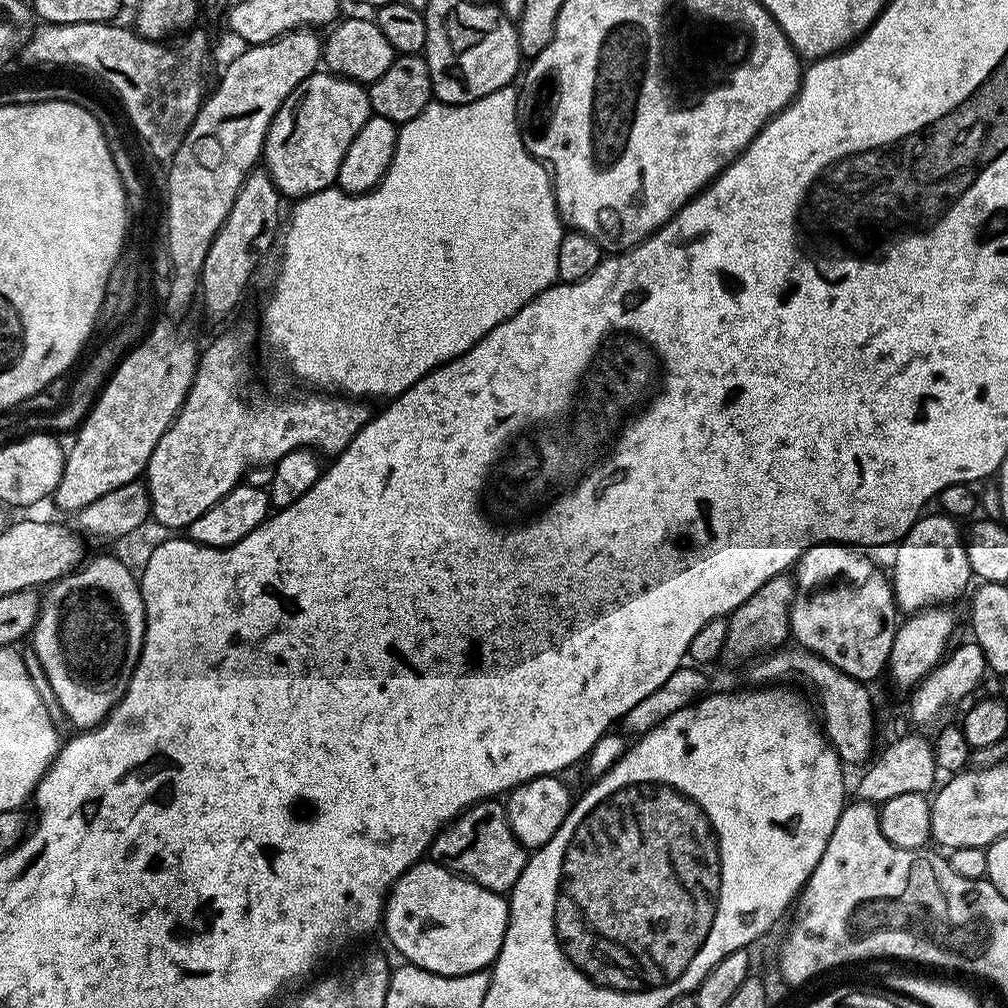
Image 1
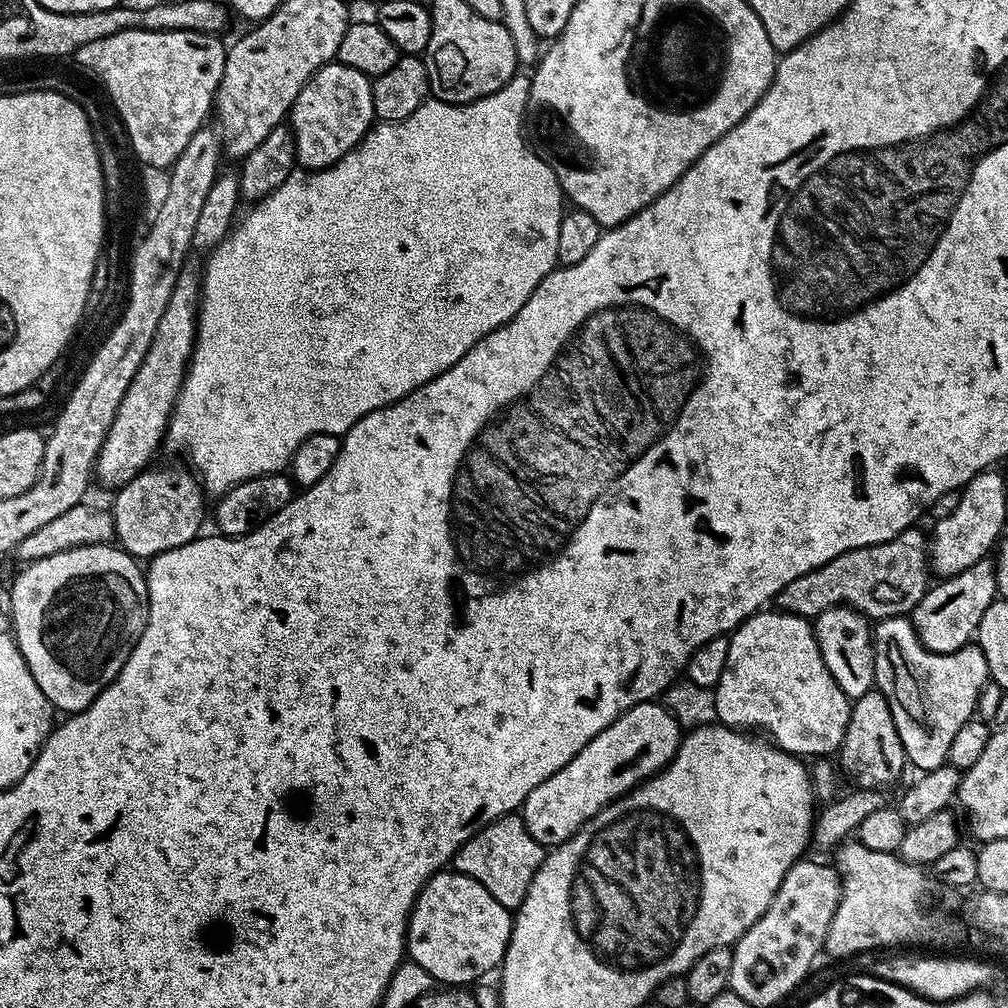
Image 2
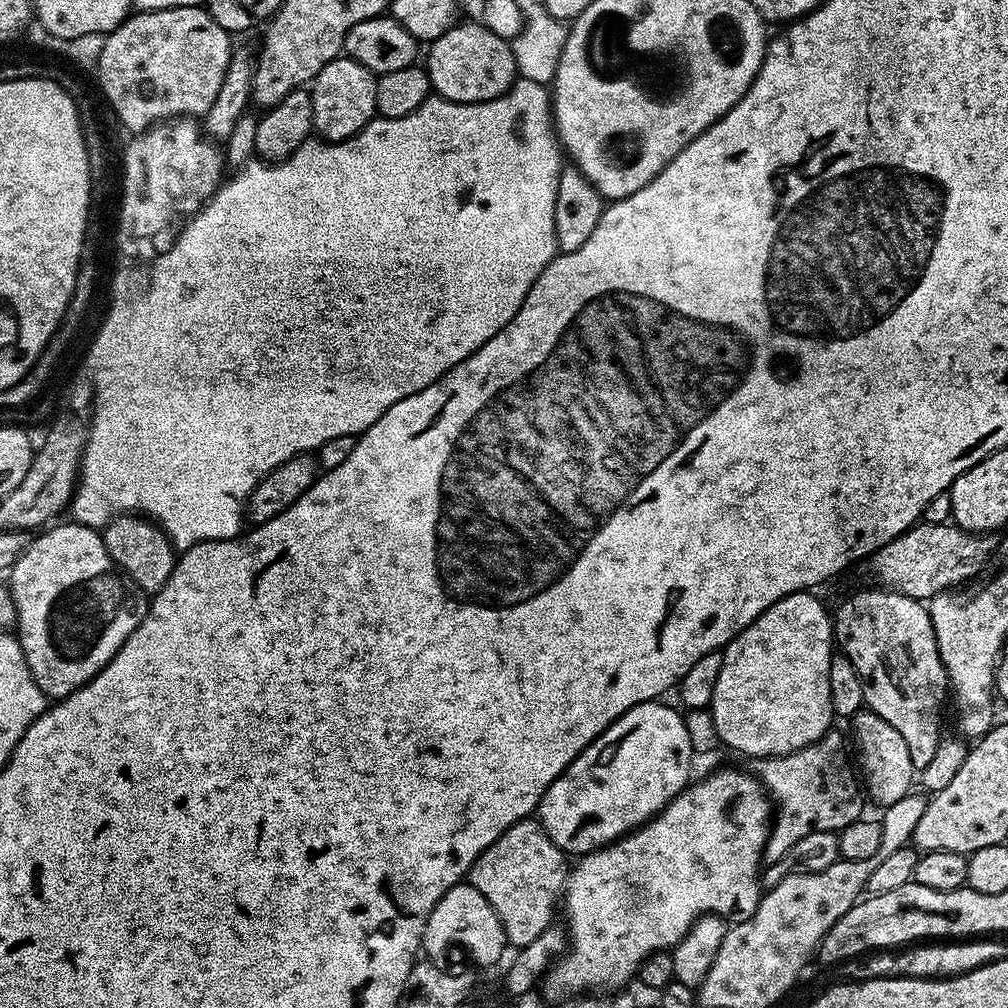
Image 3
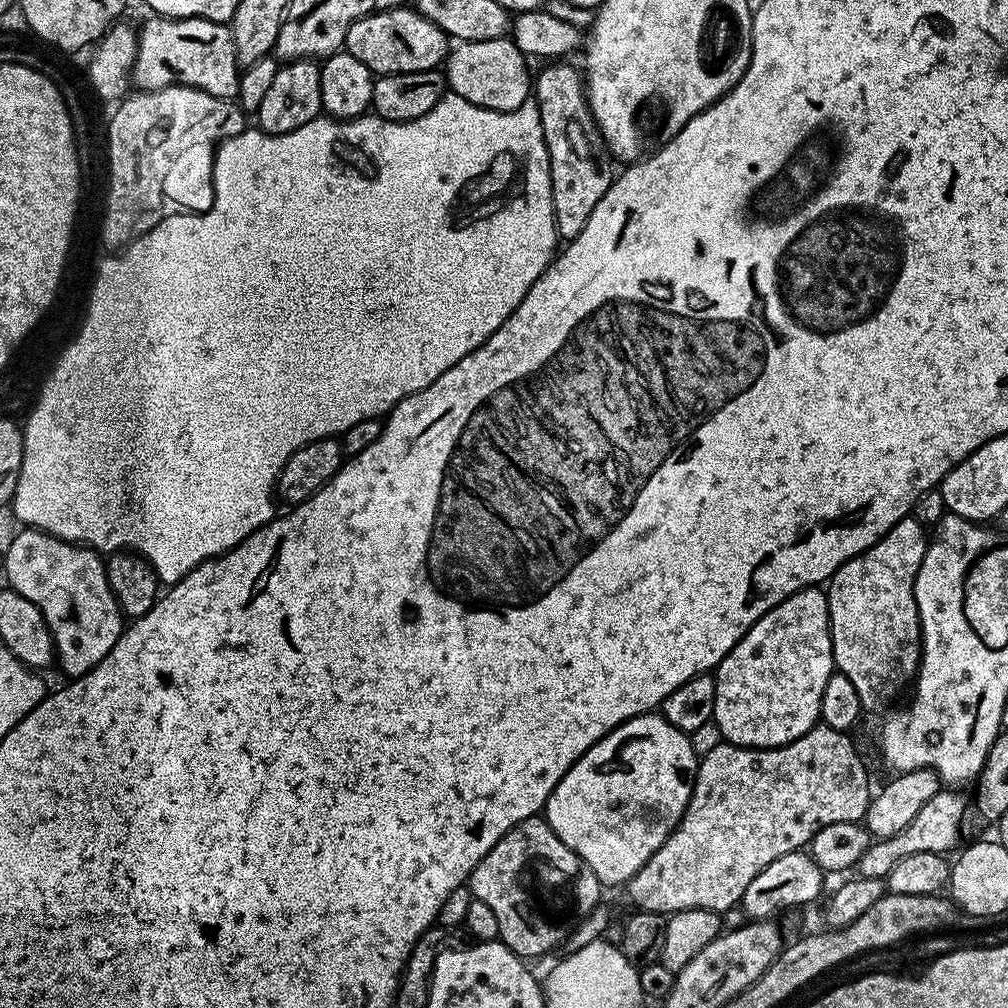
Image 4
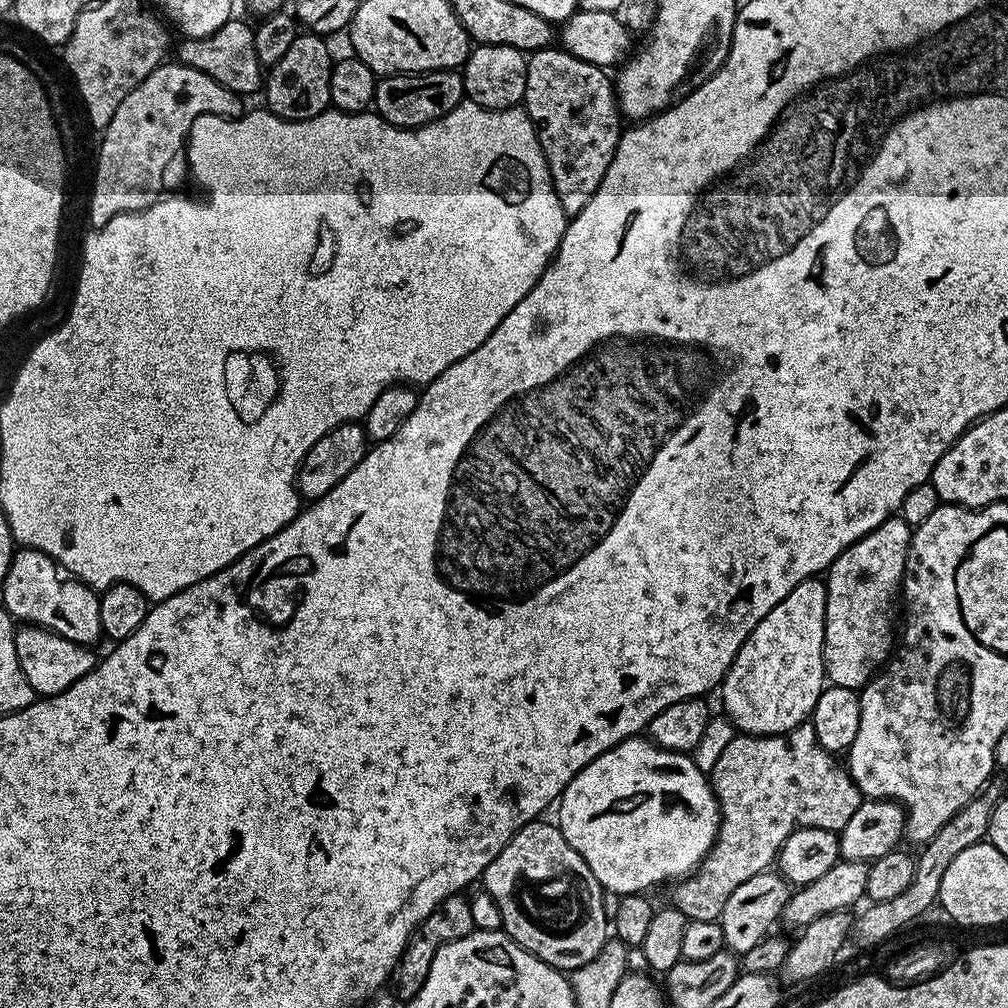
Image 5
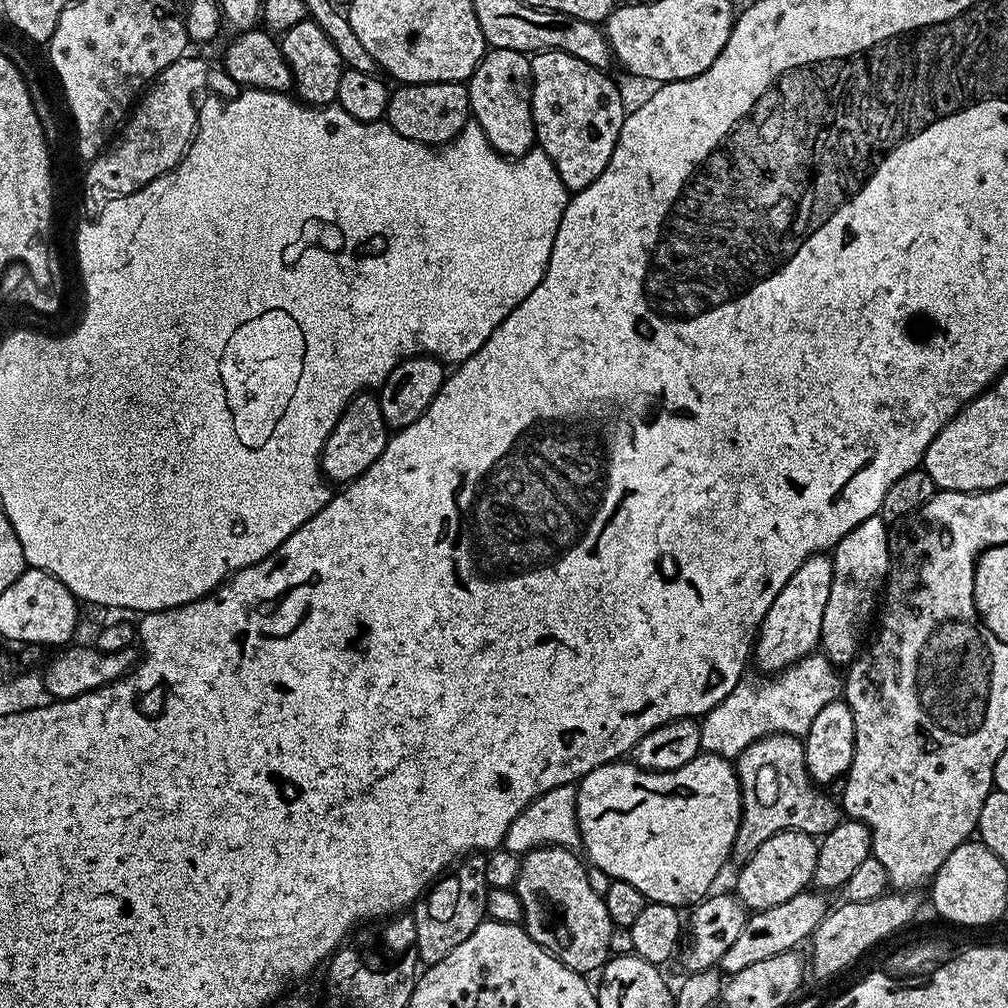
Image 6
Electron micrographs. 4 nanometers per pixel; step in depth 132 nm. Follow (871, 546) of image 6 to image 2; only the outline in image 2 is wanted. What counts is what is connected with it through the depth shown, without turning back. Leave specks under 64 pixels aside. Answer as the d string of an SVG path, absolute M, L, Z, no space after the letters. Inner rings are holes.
M895 616L875 625L875 687L889 700L907 763L921 773L948 763L950 745L961 726L977 715L980 687L989 683L986 654L969 642L954 653L934 653L924 645L908 616Z

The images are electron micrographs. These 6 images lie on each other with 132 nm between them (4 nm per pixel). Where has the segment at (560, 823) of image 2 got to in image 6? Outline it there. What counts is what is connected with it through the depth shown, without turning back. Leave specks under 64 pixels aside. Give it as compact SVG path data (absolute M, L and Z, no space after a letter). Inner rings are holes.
M701 754L694 757L686 766L678 766L678 770L669 772L647 772L642 770L637 764L631 762L613 762L603 764L590 774L586 774L578 782L576 788L576 825L580 831L580 844L584 848L583 855L590 861L591 867L597 872L606 873L612 880L630 882L630 886L635 886L642 890L642 894L653 904L669 904L678 910L683 909L683 904L695 906L713 891L712 883L716 880L716 875L724 868L724 863L729 863L734 838L738 834L740 825L740 783L736 777L736 770L731 760L724 760L720 756L709 756Z

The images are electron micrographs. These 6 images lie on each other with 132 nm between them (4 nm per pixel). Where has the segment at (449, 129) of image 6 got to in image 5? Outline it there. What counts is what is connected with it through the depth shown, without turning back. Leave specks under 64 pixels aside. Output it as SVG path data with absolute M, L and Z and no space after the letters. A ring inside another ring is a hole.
M459 71L406 72L394 76L381 76L376 81L374 111L399 128L421 128L454 110L465 99L464 78Z

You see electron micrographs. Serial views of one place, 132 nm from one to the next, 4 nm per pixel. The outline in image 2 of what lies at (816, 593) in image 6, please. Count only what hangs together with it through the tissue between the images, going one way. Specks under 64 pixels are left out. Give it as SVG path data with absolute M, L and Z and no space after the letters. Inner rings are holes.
M761 610L749 616L728 636L730 654L726 654L726 670L722 670L722 678L718 678L714 689L717 721L728 728L767 734L772 743L792 756L831 757L843 746L853 701L834 682L830 670L826 670L826 662L822 662L822 654L818 650L816 629L809 617L779 610L768 611Z

